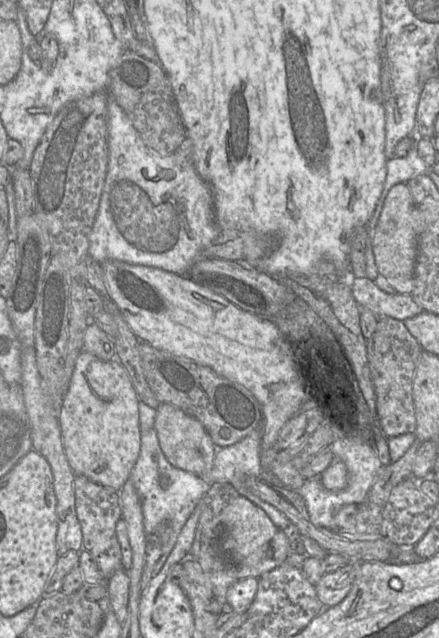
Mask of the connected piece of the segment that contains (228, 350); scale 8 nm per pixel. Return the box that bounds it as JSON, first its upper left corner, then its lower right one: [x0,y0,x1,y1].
[100,260,314,449]

